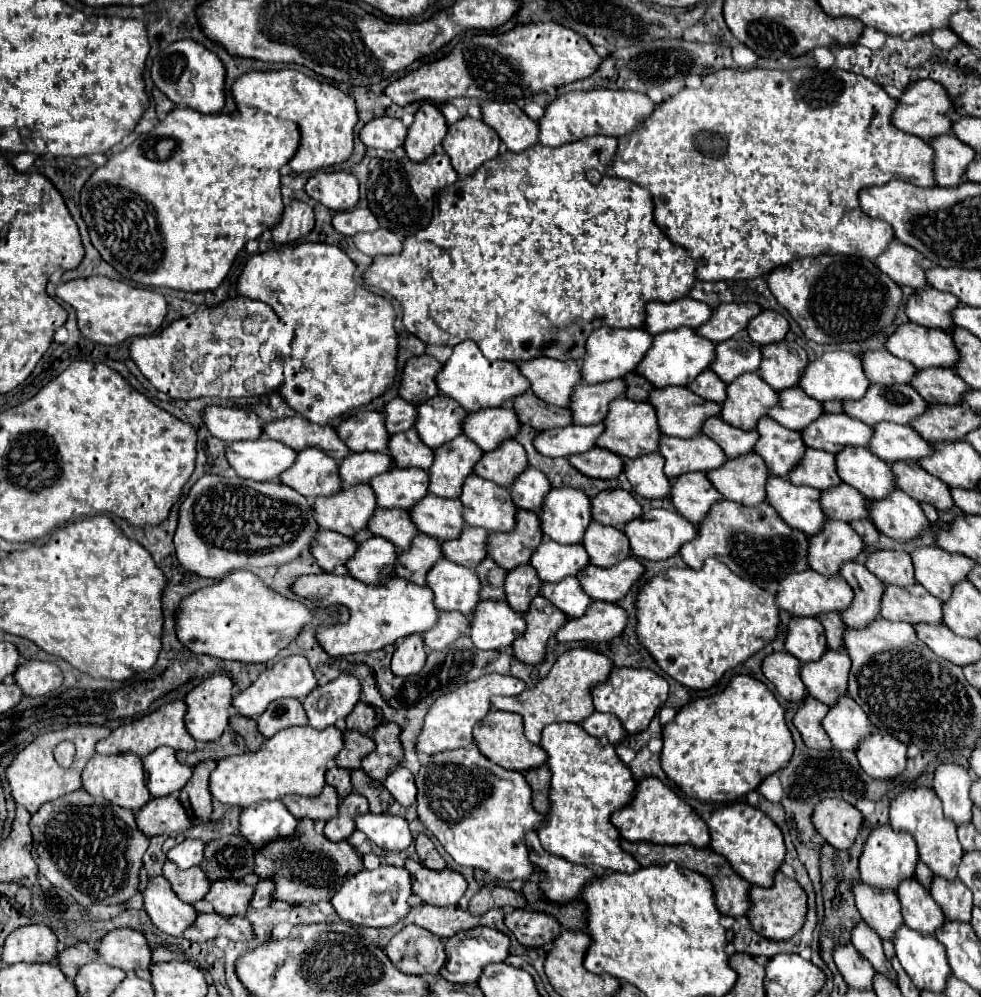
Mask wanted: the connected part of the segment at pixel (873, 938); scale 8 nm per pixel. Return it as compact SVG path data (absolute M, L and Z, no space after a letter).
M865 921L855 923L851 929L851 943L859 949L859 953L875 969L883 971L883 975L887 975L887 977L891 977L891 981L895 981L895 971L891 971L891 965L887 963L887 957L885 957L883 947L881 947L881 939L879 939L875 929L871 929Z

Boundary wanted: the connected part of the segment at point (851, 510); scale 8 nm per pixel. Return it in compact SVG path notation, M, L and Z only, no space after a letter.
M845 483L821 491L821 507L829 519L839 519L845 523L851 523L855 519L867 519L863 495L859 495L859 491L847 487Z

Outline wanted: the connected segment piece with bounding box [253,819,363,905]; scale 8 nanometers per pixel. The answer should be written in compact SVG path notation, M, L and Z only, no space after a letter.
M299 819L295 835L291 839L277 839L255 851L255 875L271 879L275 891L271 897L285 903L305 903L305 901L323 901L331 899L341 887L341 881L349 875L355 875L361 869L361 859L347 841L333 843L325 835L313 829L311 819Z

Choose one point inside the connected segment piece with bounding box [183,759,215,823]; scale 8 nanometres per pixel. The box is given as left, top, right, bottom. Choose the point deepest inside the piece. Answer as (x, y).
(199, 797)

